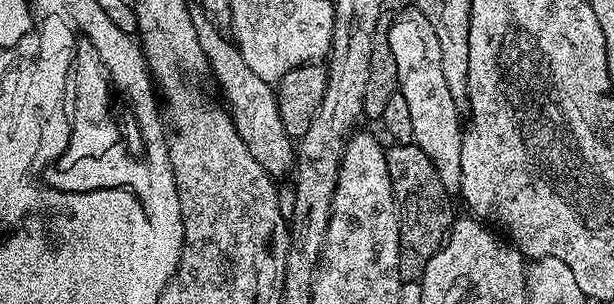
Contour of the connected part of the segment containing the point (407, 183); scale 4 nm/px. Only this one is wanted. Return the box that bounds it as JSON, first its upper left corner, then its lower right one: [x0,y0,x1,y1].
[386,144,456,282]

